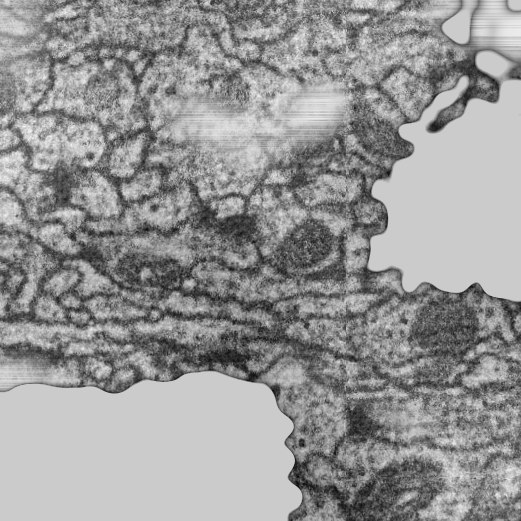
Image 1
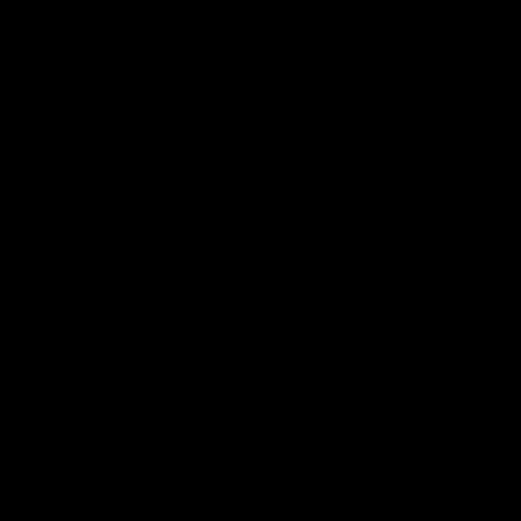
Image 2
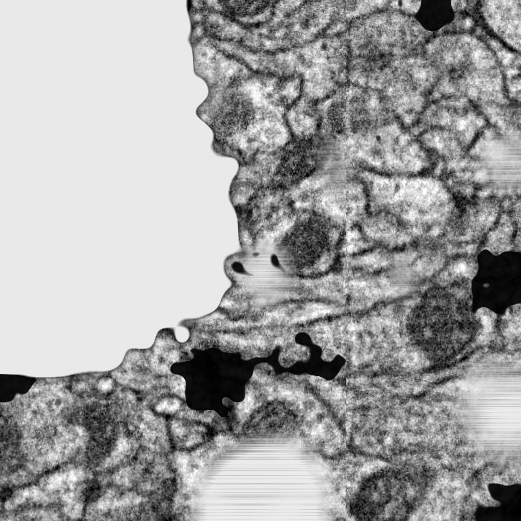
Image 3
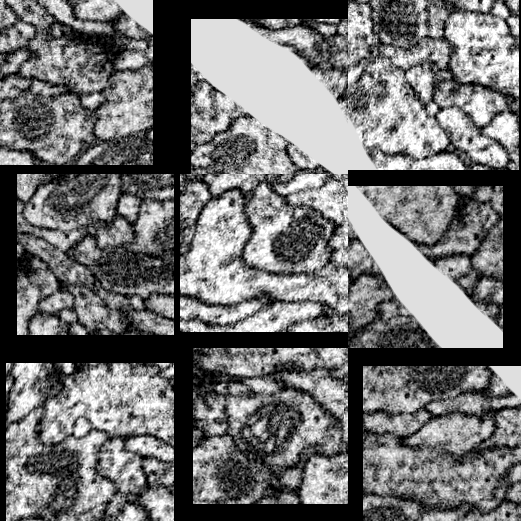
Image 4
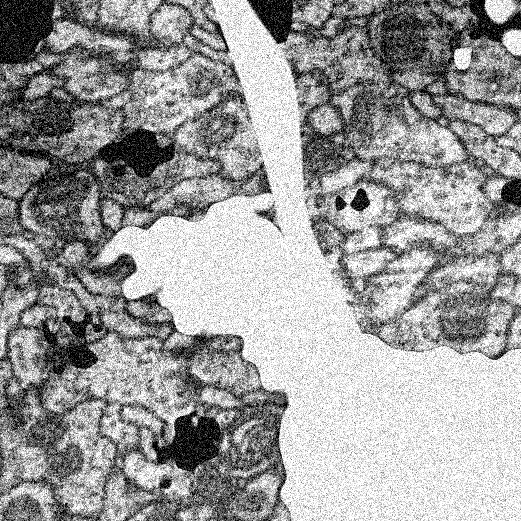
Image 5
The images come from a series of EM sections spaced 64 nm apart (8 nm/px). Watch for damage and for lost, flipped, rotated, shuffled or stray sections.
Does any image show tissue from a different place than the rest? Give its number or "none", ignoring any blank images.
none

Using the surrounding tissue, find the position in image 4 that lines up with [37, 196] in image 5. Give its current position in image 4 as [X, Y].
[49, 195]

